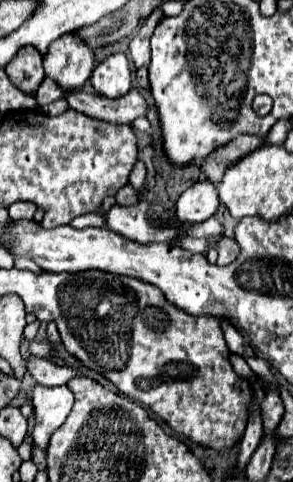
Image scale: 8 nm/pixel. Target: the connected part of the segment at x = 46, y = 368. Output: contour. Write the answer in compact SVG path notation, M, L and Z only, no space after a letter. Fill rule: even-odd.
M32 358L32 360L26 362L26 366L28 366L28 370L32 372L32 376L36 378L36 382L38 382L38 384L44 384L44 386L66 384L70 378L80 376L78 370L58 366L58 364L54 364L52 360L46 360L46 358Z

